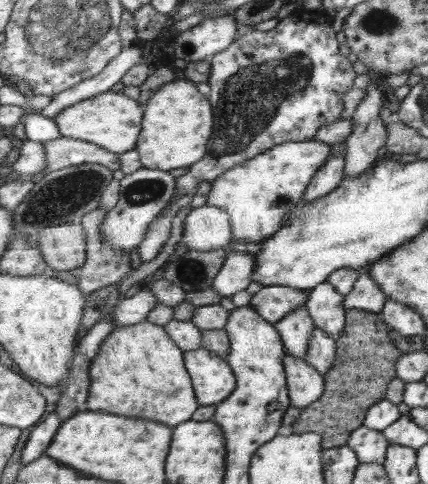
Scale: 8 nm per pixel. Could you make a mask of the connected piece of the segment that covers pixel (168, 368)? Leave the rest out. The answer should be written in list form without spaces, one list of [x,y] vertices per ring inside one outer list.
[[[145,320],[115,328],[101,343],[89,367],[89,410],[143,416],[167,426],[192,420],[199,404],[184,365],[184,351],[171,340],[163,325]]]

